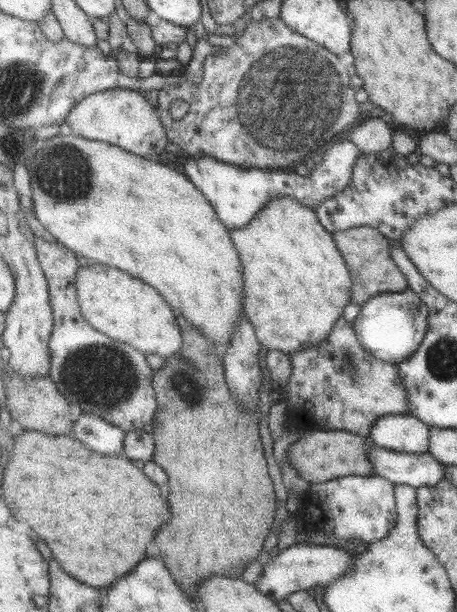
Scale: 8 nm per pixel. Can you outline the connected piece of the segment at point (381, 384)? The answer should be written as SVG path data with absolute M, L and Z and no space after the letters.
M343 315L333 323L327 338L322 339L318 345L309 346L301 351L288 354L291 361L291 373L285 391L288 404L287 422L297 429L304 431L348 431L361 437L367 437L371 424L378 418L387 414L408 414L406 397L398 377L396 364L387 363L373 357L357 339L352 324Z

